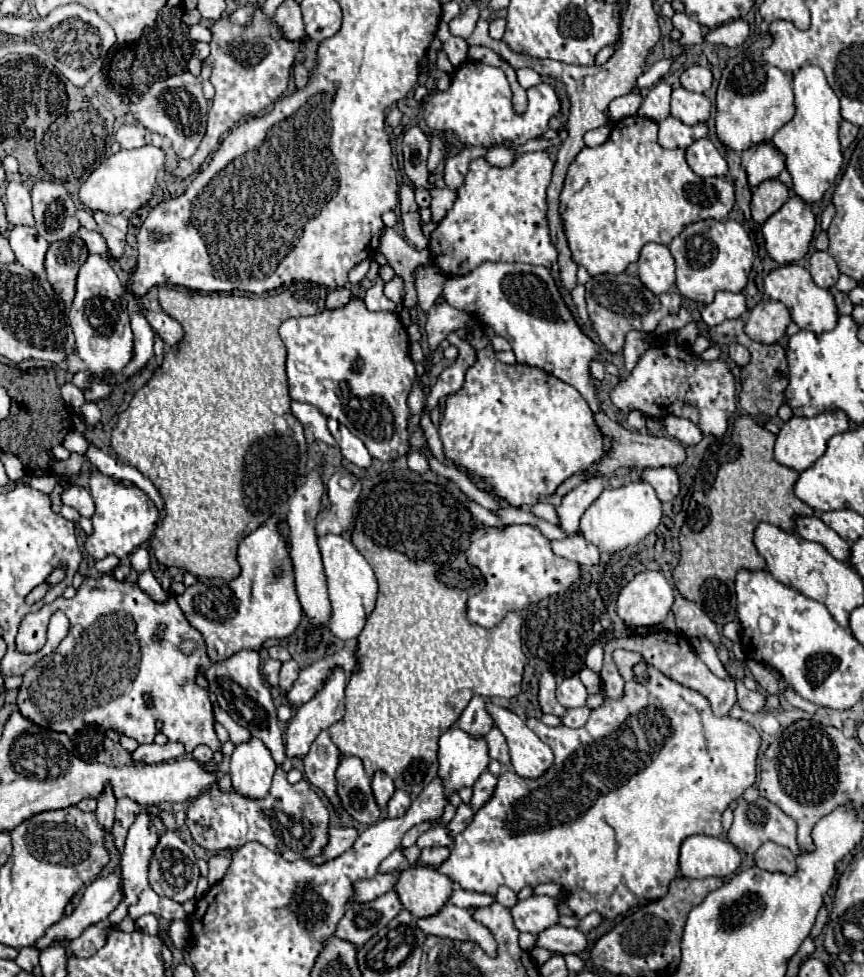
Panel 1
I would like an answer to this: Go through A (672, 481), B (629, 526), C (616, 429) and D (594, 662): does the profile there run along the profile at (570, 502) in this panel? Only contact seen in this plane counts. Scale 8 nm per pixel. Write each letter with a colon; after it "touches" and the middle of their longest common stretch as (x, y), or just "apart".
A: apart
B: touches (588, 507)
C: touches (600, 475)
D: apart

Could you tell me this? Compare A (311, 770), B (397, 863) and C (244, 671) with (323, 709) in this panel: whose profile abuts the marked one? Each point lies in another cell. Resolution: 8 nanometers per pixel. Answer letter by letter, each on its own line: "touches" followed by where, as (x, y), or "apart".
A: touches (312, 742)
B: apart
C: touches (283, 742)

